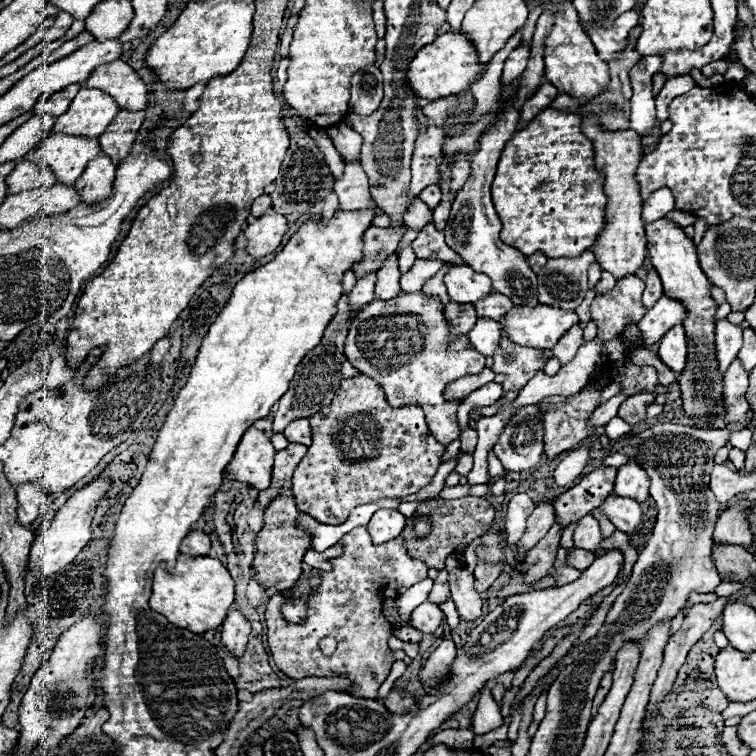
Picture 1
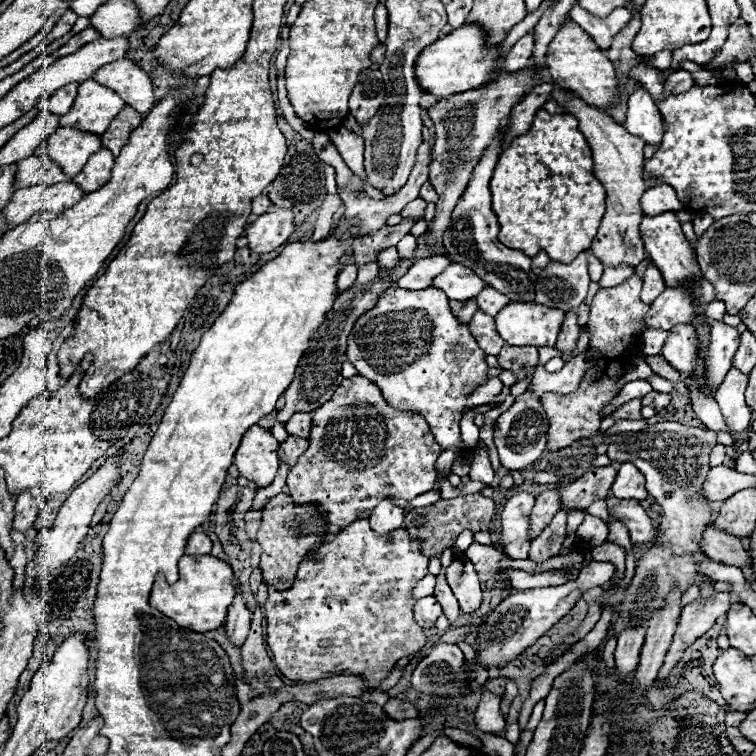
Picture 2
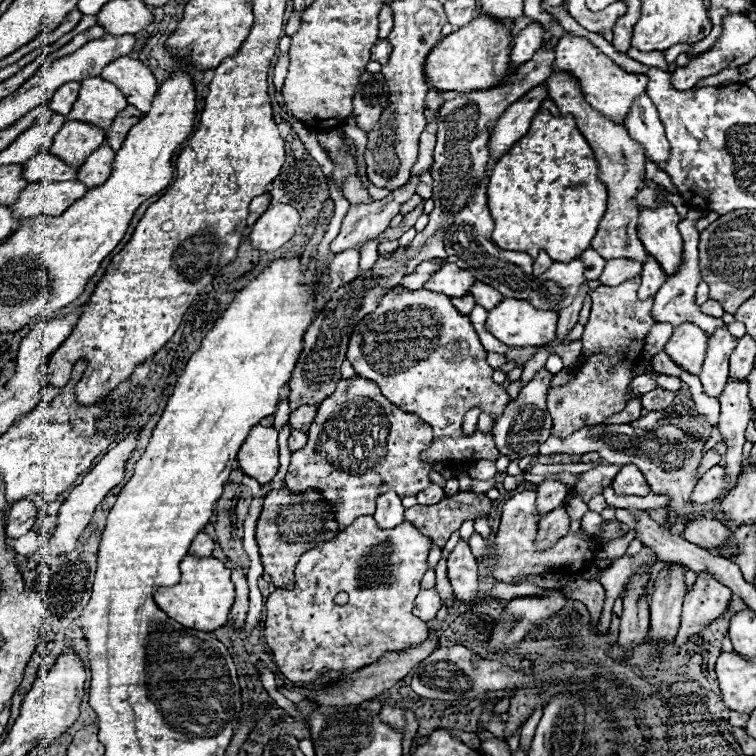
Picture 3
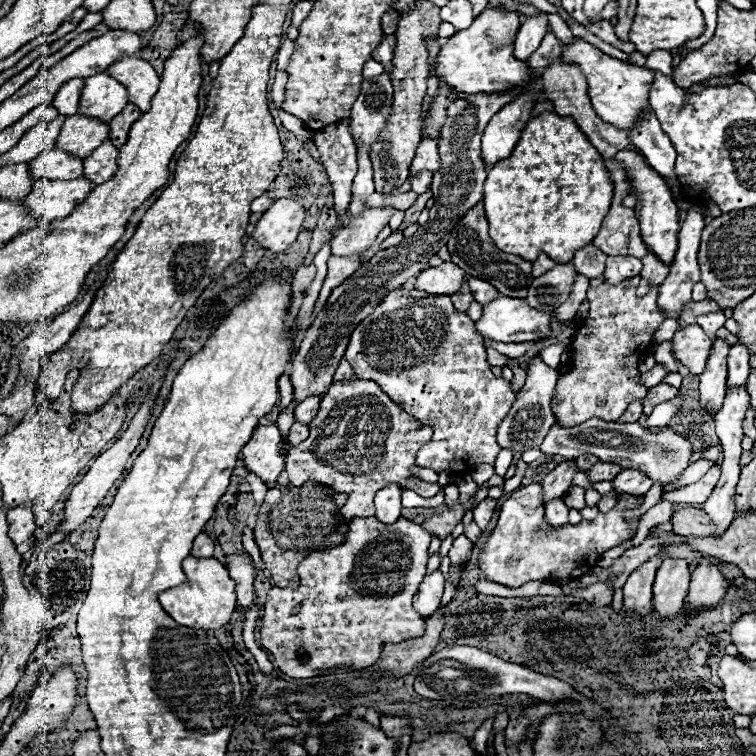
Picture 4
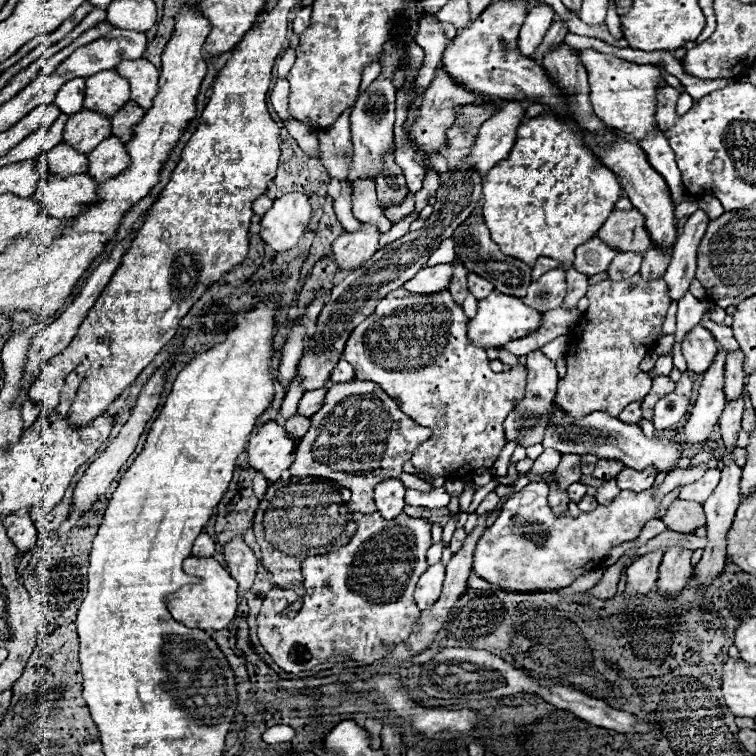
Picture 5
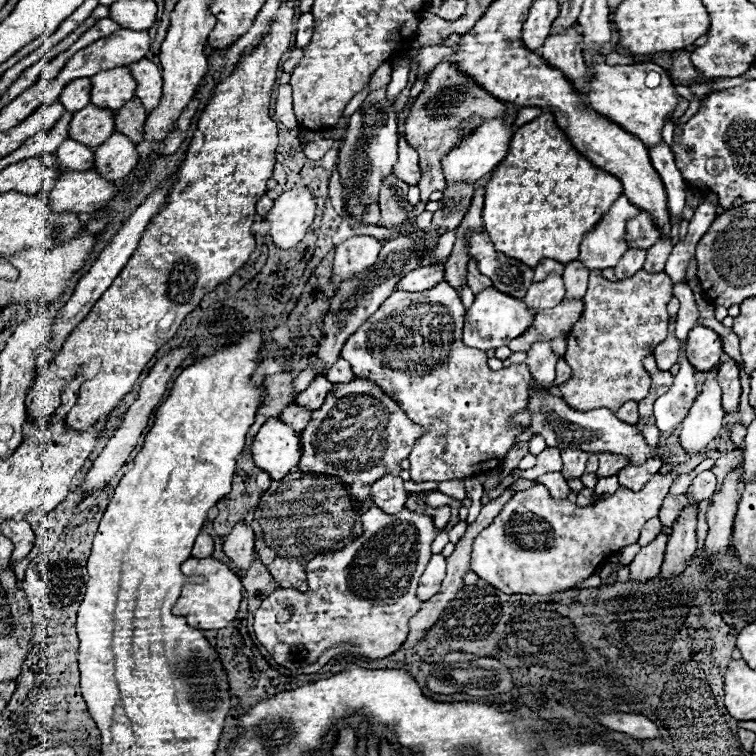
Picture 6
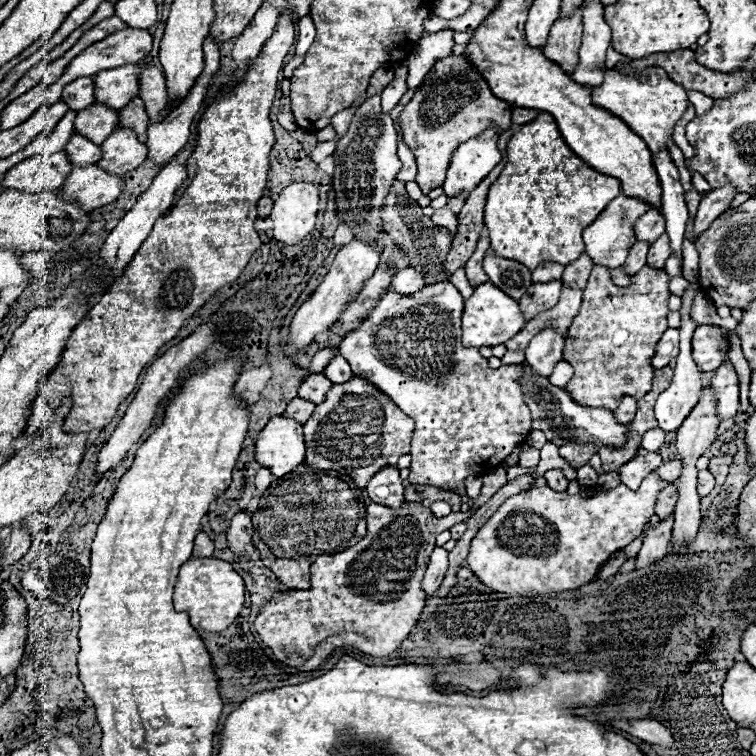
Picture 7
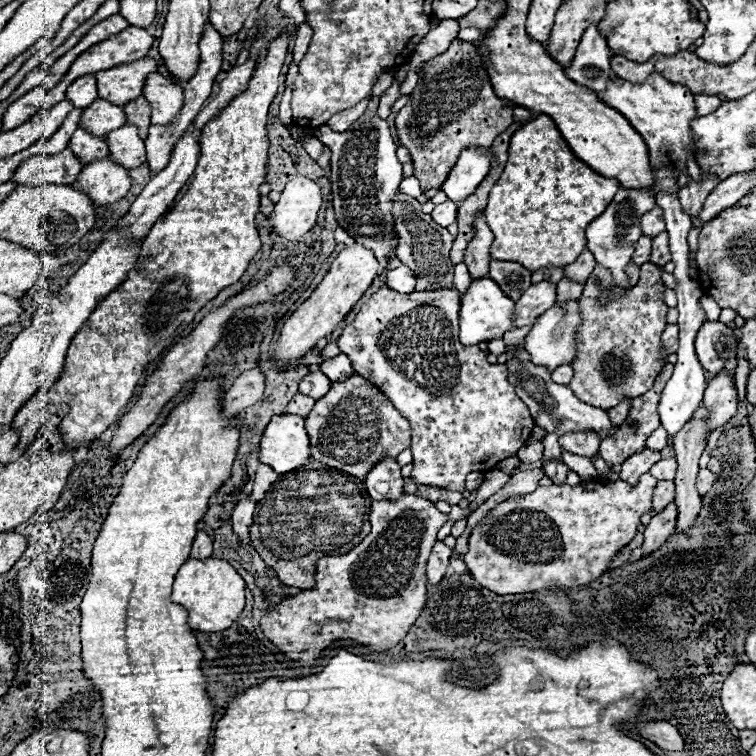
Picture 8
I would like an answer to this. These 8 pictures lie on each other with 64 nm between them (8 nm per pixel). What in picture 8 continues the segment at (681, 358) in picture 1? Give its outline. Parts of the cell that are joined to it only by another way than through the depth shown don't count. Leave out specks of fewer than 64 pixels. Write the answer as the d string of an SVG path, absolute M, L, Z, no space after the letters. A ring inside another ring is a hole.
M704 322L696 336L696 354L704 370L718 374L728 360L736 358L738 336L736 330L722 322Z

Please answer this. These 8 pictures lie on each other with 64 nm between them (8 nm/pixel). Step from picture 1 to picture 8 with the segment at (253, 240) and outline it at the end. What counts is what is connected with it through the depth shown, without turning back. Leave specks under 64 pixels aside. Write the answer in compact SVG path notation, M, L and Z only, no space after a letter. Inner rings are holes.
M306 176L292 178L276 202L274 230L288 240L298 240L316 224L320 202L320 188L314 180Z

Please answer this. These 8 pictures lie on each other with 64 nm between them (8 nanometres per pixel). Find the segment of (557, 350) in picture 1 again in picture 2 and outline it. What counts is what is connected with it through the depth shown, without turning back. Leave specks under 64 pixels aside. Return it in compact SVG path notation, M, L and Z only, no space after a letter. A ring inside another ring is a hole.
M576 308L566 312L566 320L558 332L558 340L556 340L556 348L562 352L572 352L578 340L578 316L576 316Z

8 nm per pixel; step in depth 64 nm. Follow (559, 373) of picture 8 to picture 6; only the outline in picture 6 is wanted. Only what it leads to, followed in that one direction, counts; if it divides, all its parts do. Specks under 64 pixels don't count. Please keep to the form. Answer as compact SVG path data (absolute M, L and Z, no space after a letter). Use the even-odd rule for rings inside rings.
M560 358L558 360L558 364L556 364L556 378L554 378L554 386L560 386L560 384L564 384L566 380L570 380L570 366Z

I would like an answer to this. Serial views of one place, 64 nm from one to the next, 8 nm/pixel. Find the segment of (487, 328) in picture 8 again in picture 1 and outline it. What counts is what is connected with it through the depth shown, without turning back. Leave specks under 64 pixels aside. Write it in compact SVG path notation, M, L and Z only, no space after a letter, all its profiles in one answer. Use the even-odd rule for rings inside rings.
M514 306L500 320L502 330L514 344L524 344L526 348L552 348L568 328L578 322L578 316L568 310L542 306Z

